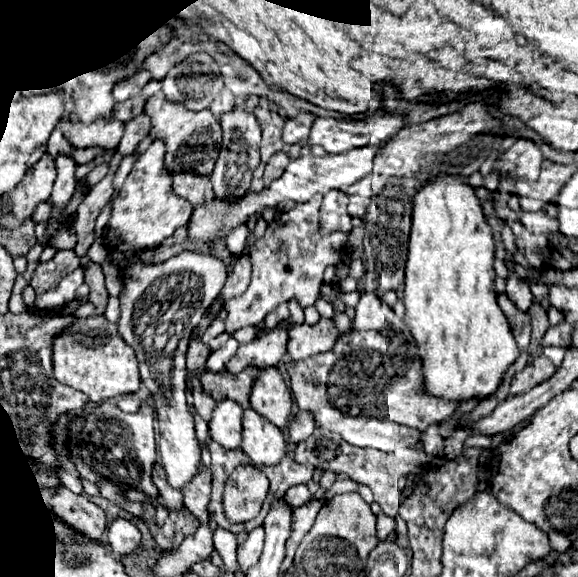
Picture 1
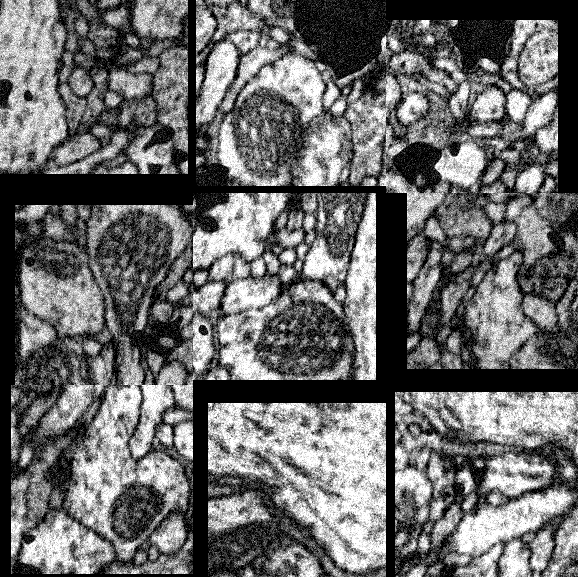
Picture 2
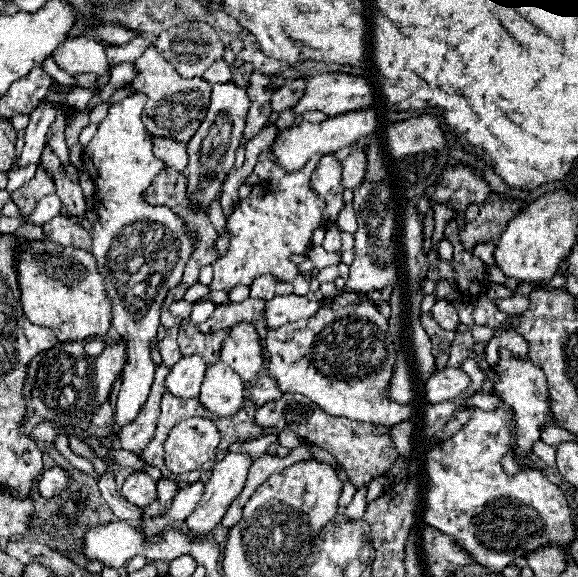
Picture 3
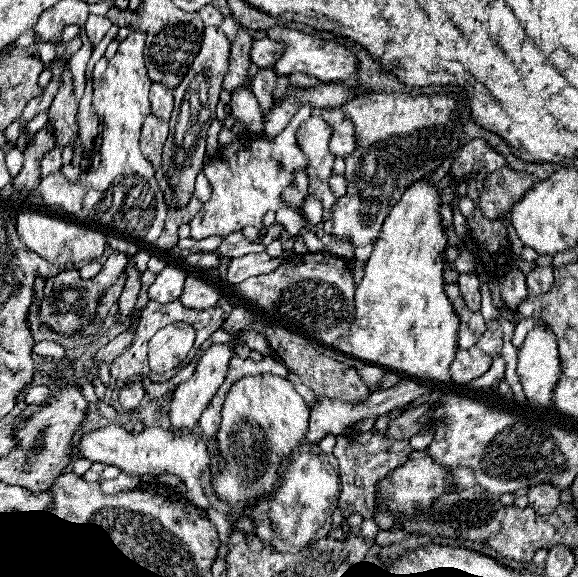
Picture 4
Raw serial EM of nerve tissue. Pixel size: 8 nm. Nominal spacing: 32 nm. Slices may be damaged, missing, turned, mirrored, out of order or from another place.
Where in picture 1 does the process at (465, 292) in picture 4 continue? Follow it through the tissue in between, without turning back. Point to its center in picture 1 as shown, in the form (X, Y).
(519, 292)

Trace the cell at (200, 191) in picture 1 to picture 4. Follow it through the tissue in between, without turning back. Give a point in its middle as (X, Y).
(162, 102)

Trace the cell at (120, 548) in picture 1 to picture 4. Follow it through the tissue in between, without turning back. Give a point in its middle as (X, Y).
(39, 394)

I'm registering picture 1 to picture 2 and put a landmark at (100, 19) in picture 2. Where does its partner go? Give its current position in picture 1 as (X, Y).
(524, 225)

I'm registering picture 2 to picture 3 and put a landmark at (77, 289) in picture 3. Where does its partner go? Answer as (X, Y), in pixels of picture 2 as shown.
(71, 283)

